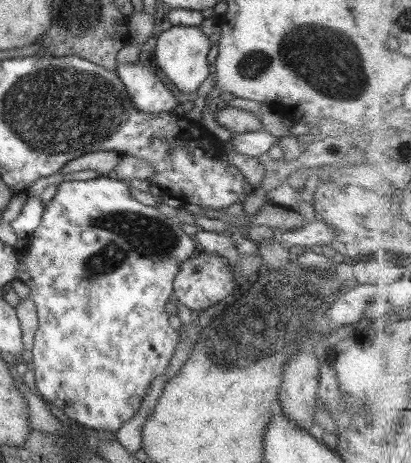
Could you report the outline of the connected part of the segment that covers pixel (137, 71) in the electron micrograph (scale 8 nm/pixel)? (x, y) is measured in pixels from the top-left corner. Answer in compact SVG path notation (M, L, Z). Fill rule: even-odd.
M117 64L117 78L128 93L133 109L139 113L171 112L175 98L151 69L135 64Z

